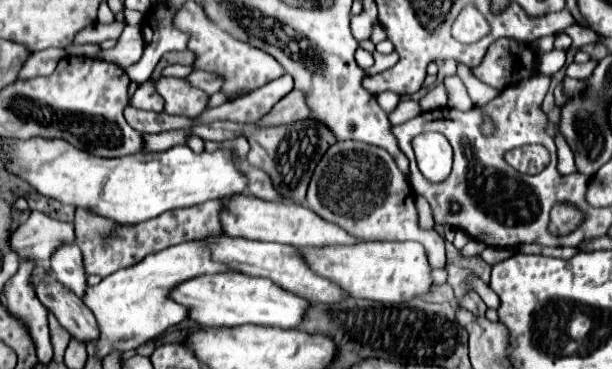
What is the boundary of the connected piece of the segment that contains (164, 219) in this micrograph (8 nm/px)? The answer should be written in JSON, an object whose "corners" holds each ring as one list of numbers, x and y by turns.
{"corners":[[208,201,198,207,168,211,156,219,138,223,138,225,120,225,112,219,98,217,98,213,90,213,88,209,76,209,76,245,84,255,84,269,88,275,108,277,118,269,132,267,142,261,146,255,162,251,170,245,178,245,192,239,208,239,214,235,224,235,220,225,220,213,226,209,222,201]]}

